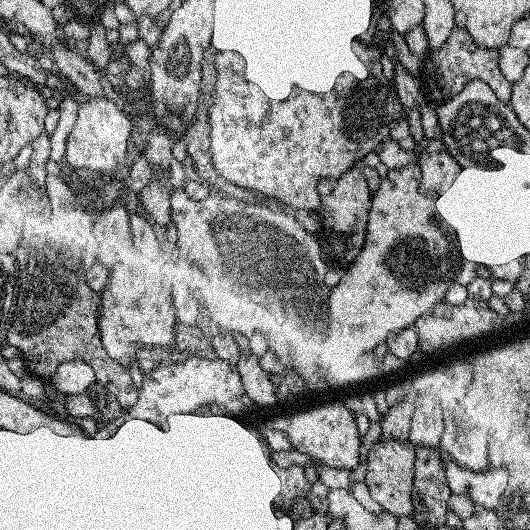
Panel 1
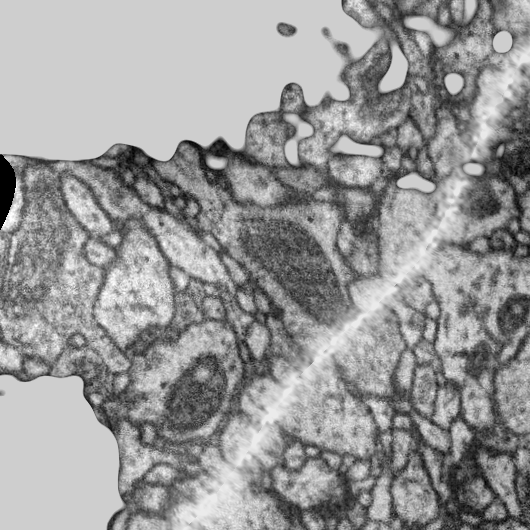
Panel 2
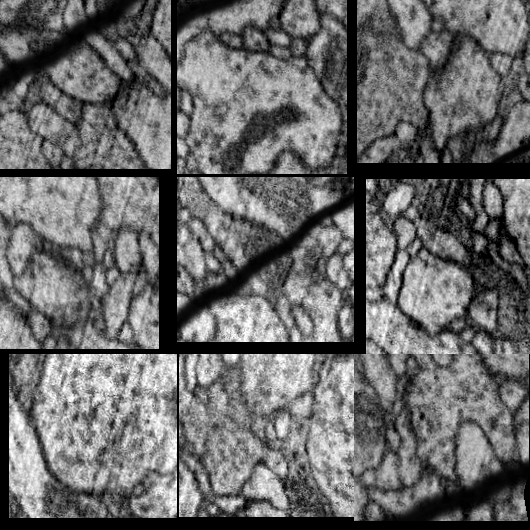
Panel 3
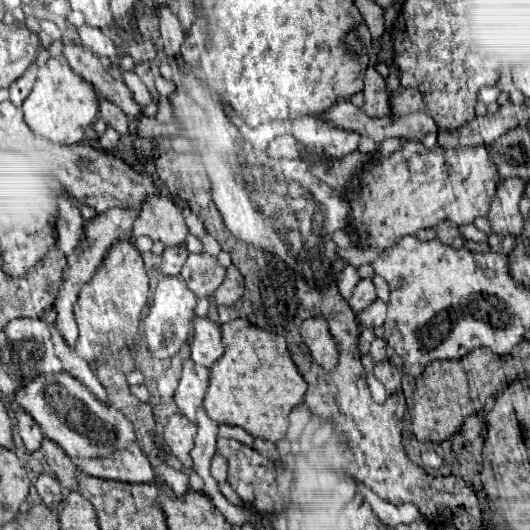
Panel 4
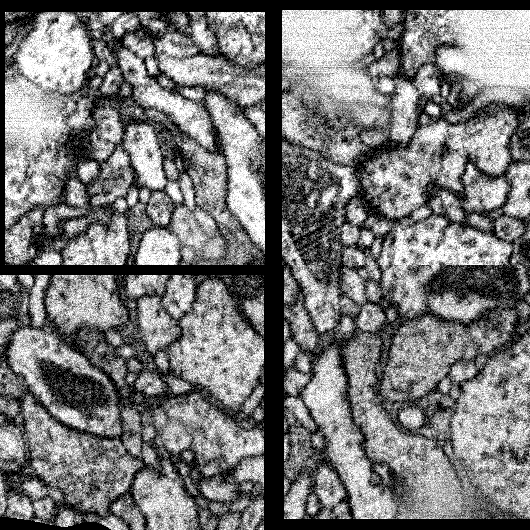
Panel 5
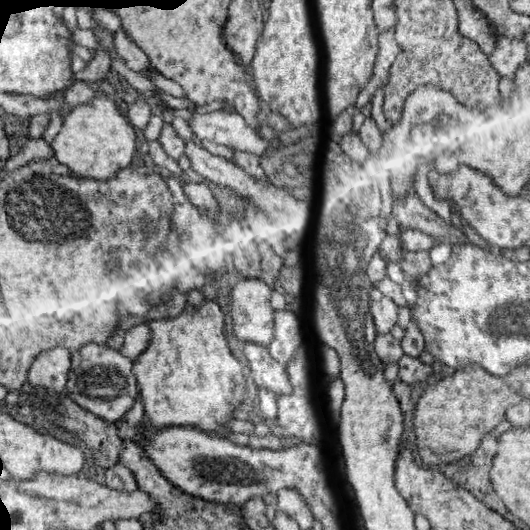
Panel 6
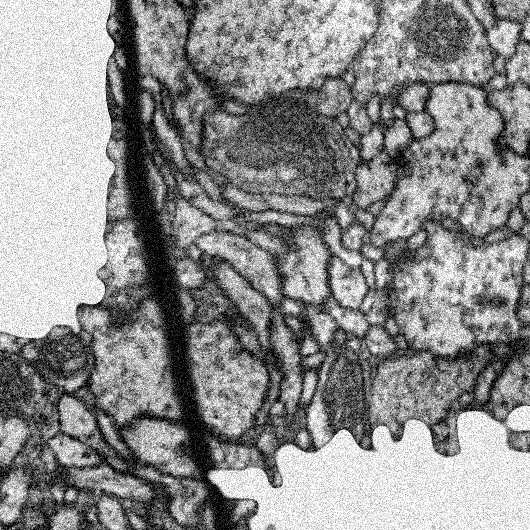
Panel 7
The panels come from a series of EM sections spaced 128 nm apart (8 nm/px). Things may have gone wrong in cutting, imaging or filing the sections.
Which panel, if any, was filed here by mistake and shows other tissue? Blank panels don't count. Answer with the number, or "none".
none

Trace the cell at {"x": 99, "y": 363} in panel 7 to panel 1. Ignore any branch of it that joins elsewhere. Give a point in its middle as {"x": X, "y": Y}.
{"x": 136, "y": 311}

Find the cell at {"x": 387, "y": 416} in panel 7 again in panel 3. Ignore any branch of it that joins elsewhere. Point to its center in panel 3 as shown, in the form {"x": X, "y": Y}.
{"x": 275, "y": 368}

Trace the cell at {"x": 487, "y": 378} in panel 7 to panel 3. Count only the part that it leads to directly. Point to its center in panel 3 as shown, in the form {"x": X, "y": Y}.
{"x": 282, "y": 421}

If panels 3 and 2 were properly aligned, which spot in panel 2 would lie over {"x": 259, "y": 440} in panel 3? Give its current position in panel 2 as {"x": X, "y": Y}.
{"x": 503, "y": 462}

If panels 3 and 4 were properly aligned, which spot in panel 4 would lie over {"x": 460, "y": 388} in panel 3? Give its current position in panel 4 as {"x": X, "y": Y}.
{"x": 449, "y": 23}

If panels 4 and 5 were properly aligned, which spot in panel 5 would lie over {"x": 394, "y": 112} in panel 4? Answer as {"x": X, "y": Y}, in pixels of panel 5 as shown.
{"x": 401, "y": 89}

